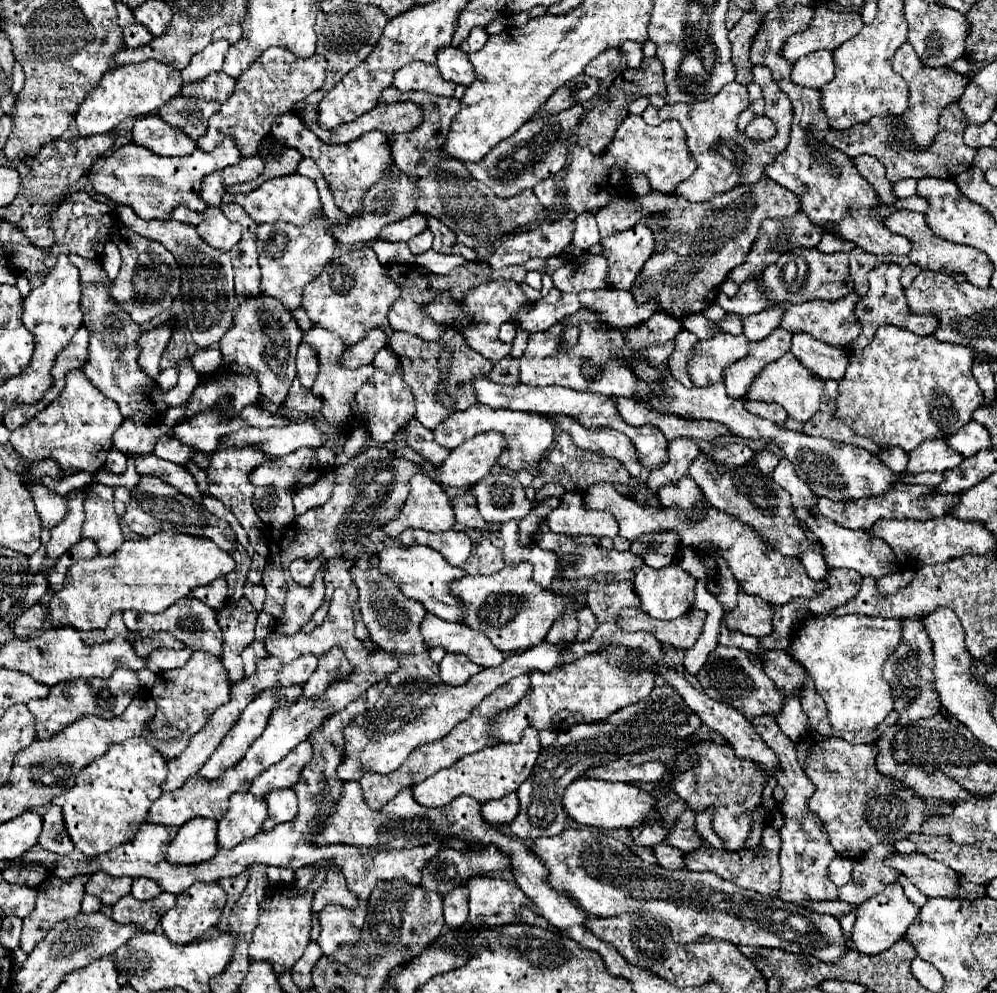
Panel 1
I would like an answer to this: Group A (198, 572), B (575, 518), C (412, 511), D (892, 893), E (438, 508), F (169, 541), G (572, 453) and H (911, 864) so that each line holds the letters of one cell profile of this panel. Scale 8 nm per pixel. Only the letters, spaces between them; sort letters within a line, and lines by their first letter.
A F
B
C E
D
G
H

